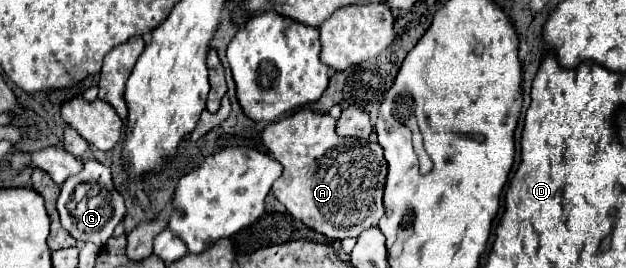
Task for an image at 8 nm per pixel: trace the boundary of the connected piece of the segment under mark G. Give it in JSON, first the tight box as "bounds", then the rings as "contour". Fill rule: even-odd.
{"bounds":[57,158,127,246],"contour":[[[89,158],[89,160],[83,160],[83,170],[79,174],[75,174],[73,178],[67,178],[63,184],[61,184],[61,194],[57,198],[57,210],[59,210],[59,216],[61,216],[61,224],[63,228],[77,240],[77,242],[93,242],[97,246],[105,246],[107,238],[113,234],[113,228],[125,218],[127,210],[125,210],[125,204],[123,204],[123,198],[121,194],[115,190],[113,182],[111,182],[111,170],[97,162],[95,158]],[[79,184],[91,184],[91,192],[93,196],[85,196],[85,198],[79,198],[75,200],[75,188]]]}

